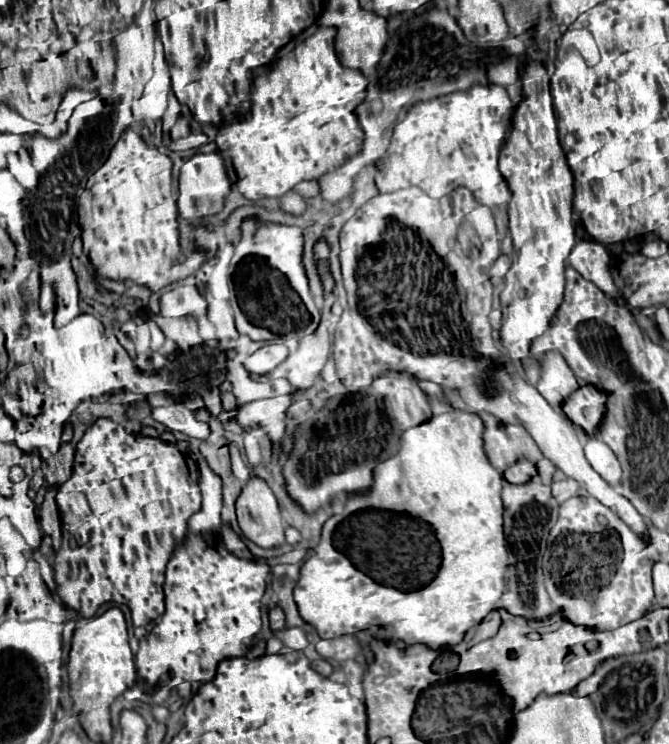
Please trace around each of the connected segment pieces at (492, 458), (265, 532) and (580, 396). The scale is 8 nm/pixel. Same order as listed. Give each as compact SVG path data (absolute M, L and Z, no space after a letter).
M477 413L483 423L483 449L489 459L489 463L503 473L509 465L517 461L531 461L537 463L543 459L539 447L523 429L523 425L505 425L497 417L491 417L489 413Z
M249 477L237 497L235 509L239 527L249 541L267 549L285 543L285 525L277 499L261 477Z
M583 385L567 399L563 411L575 425L583 427L589 435L593 435L603 419L605 401L607 401L607 393L595 389L595 385Z

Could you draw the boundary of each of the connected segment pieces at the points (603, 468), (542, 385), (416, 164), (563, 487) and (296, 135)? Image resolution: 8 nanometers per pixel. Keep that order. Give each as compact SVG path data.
M589 439L589 443L585 445L585 455L587 455L587 461L591 463L591 467L593 467L611 487L621 485L621 465L619 465L615 453L613 453L603 441Z
M555 351L545 353L541 359L541 377L537 383L537 389L543 395L543 399L549 405L561 407L563 401L577 387L579 387L579 383L575 379L575 375L571 373L569 365L565 363L565 359Z
M473 85L469 91L457 91L451 95L443 95L425 103L417 103L409 109L407 117L395 127L391 145L383 155L383 165L377 165L375 183L381 193L393 193L407 187L421 187L429 197L443 197L451 193L455 187L467 187L475 195L479 205L495 207L509 201L511 193L497 169L499 151L503 147L505 135L509 131L513 101L509 99L505 87L499 85Z
M565 479L565 481L559 481L559 483L553 483L553 495L559 501L565 501L569 497L575 497L577 495L577 489L579 489L579 483L575 483L573 479Z
M319 27L291 53L275 61L269 71L257 75L257 87L255 79L251 81L251 113L247 117L239 117L239 121L231 121L229 125L219 127L219 133L215 137L219 155L225 159L229 177L235 175L235 187L249 201L259 201L263 197L281 197L297 183L305 179L317 179L323 173L341 167L345 159L361 149L363 131L353 111L365 97L367 77L361 71L347 69L337 61L333 41L335 29Z

